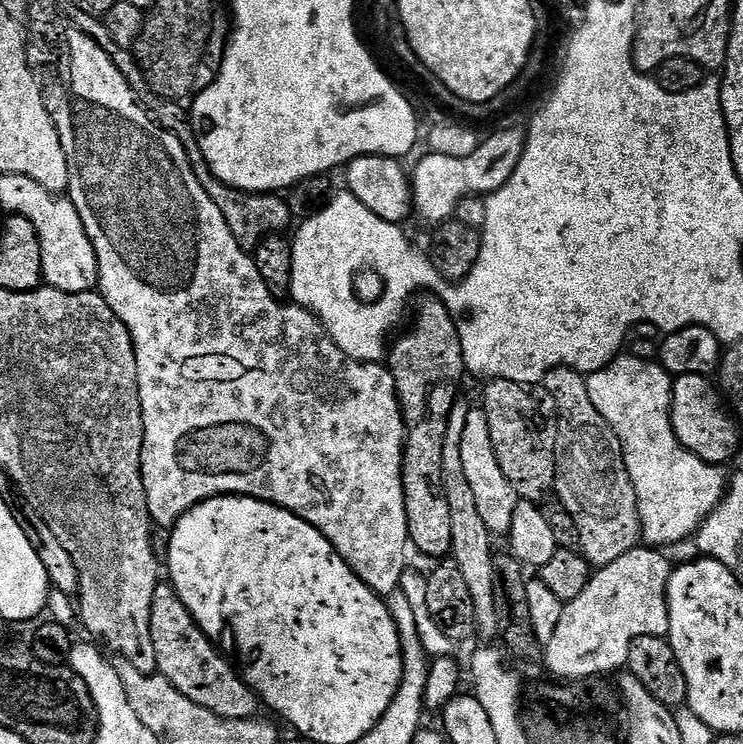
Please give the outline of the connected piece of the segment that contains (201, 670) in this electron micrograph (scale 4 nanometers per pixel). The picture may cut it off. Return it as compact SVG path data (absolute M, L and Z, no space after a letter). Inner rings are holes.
M161 582L154 590L154 598L150 602L150 638L154 642L154 658L156 659L156 672L166 677L179 692L186 694L190 702L198 706L206 706L214 714L229 720L230 718L253 719L257 715L258 697L249 684L244 681L243 675L234 667L233 661L227 660L225 653L209 640L208 635L196 625L190 610L178 598L171 583Z

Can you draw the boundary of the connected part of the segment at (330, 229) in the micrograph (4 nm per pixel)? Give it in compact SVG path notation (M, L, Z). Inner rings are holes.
M347 190L337 191L333 195L331 204L320 211L316 216L303 221L299 225L296 236L292 240L292 257L294 258L294 266L292 267L292 290L290 293L291 299L299 304L301 308L306 308L308 311L314 313L320 320L320 324L328 332L328 337L333 340L339 348L342 349L350 358L361 360L367 364L375 364L383 361L386 356L386 344L384 348L384 335L399 322L404 316L404 311L408 308L408 299L411 298L415 292L420 292L423 288L432 288L435 284L441 283L441 278L436 273L435 266L432 265L431 259L427 255L424 256L418 249L412 248L410 241L404 237L404 228L398 224L391 224L382 218L378 218L378 214L374 214L370 210L366 210L366 206L362 206L362 202L358 202L358 198L354 198L352 193Z

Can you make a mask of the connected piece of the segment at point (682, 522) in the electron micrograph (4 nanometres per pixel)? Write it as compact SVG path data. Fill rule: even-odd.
M631 354L621 355L619 358L612 361L611 364L600 368L597 372L591 373L587 377L588 389L590 390L590 402L594 402L594 410L598 410L598 414L602 414L602 418L606 418L606 422L614 430L614 434L618 434L618 438L622 442L622 450L624 451L624 461L626 462L626 470L630 474L630 482L636 491L638 502L638 510L640 511L640 531L642 540L648 546L664 546L660 544L680 544L684 539L695 537L700 523L705 520L715 508L720 504L721 498L724 497L726 491L726 475L725 469L715 464L708 464L702 458L698 458L690 450L686 450L680 444L680 439L674 434L672 429L672 385L673 377L668 375L668 372L660 367L659 363L650 360L639 360Z

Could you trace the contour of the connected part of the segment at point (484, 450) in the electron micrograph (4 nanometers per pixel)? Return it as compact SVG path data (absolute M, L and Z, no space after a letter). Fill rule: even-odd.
M480 406L469 407L466 414L466 430L462 430L462 467L466 469L466 479L470 482L474 503L478 506L478 514L482 514L482 522L486 522L489 532L493 534L507 533L518 497L510 482L506 482L506 474L502 474L502 466L498 466L498 458L490 442L490 422L486 418L483 407Z

